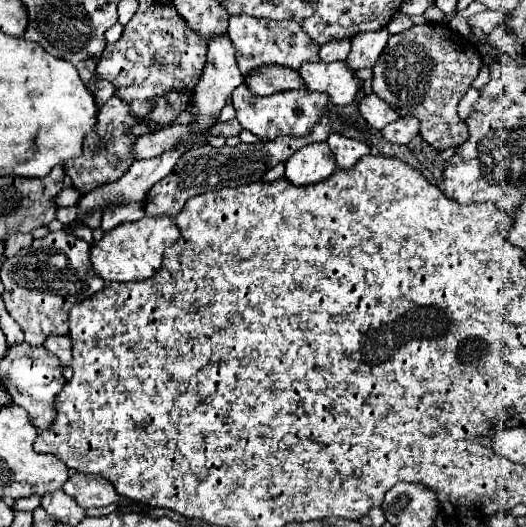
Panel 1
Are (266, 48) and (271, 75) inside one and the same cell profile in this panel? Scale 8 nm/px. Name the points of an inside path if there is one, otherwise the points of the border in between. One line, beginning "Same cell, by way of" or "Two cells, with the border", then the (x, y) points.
Two cells, with the border (245, 77), (252, 76), (252, 74), (256, 72), (257, 69), (264, 68), (264, 66), (267, 65), (278, 65), (289, 69), (298, 70)

